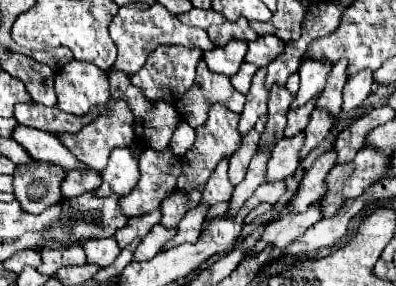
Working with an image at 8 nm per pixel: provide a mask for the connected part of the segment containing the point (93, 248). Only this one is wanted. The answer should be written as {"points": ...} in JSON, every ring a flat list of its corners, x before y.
{"points":[[101,238,101,242,85,242,83,248,85,248,85,254,87,254,87,262,97,264,101,268,111,266,115,262,117,254,121,252,117,248,115,238]]}

